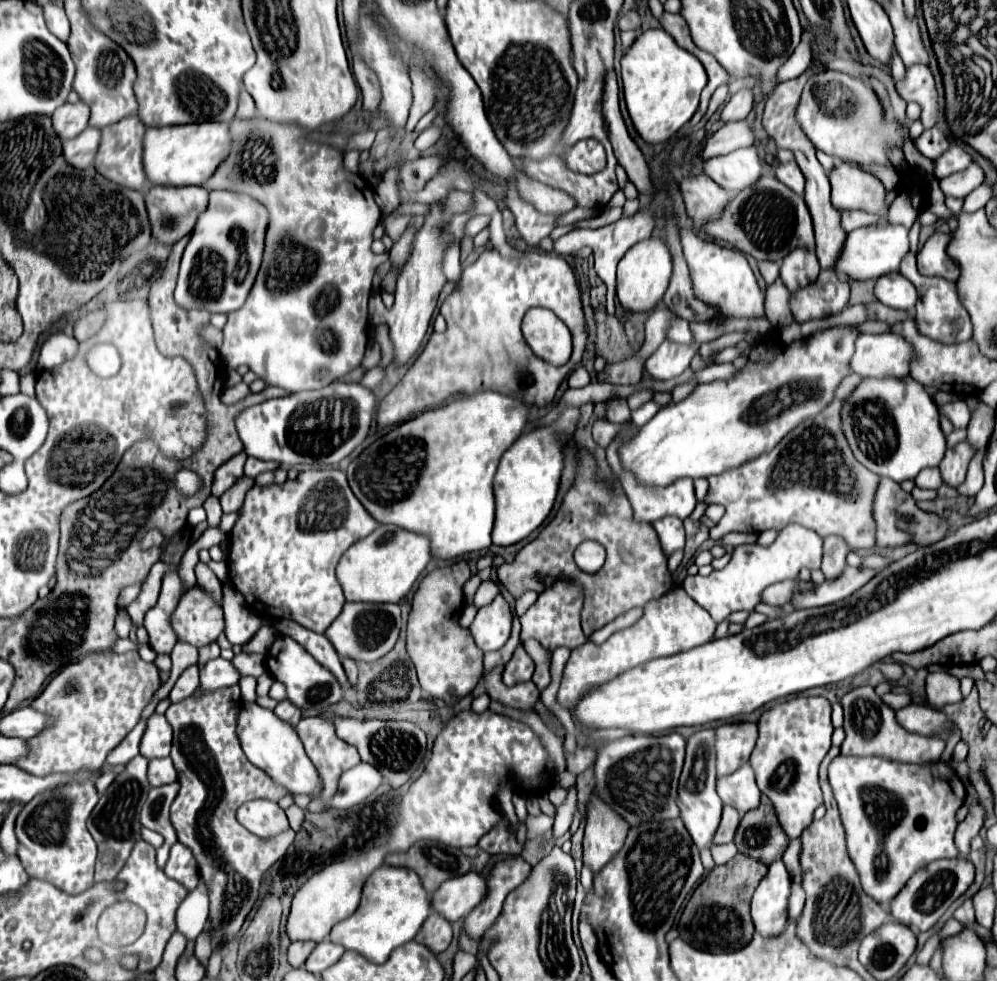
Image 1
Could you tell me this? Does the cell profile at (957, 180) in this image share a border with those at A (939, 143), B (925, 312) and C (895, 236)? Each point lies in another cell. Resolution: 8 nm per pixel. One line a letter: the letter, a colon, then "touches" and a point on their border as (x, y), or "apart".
A: apart
B: apart
C: apart

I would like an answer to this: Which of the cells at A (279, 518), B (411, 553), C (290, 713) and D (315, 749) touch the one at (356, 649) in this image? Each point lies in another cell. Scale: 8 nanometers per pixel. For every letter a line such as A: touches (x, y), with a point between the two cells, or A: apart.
A: touches (335, 617)
B: touches (375, 602)
C: apart
D: apart

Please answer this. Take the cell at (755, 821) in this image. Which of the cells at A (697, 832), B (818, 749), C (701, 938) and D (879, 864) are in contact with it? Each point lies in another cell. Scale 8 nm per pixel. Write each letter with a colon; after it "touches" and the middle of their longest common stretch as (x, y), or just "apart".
A: apart
B: touches (776, 816)
C: touches (753, 858)
D: apart

